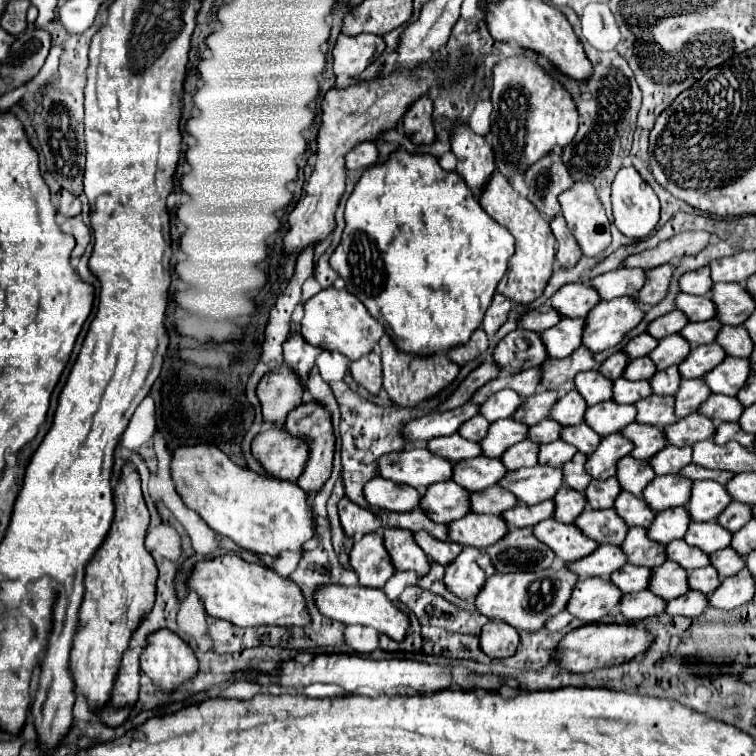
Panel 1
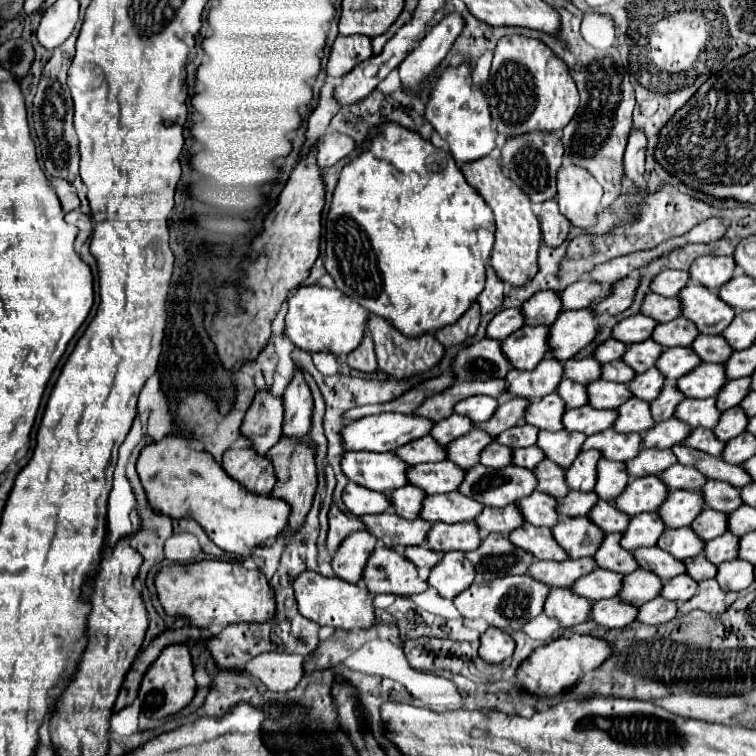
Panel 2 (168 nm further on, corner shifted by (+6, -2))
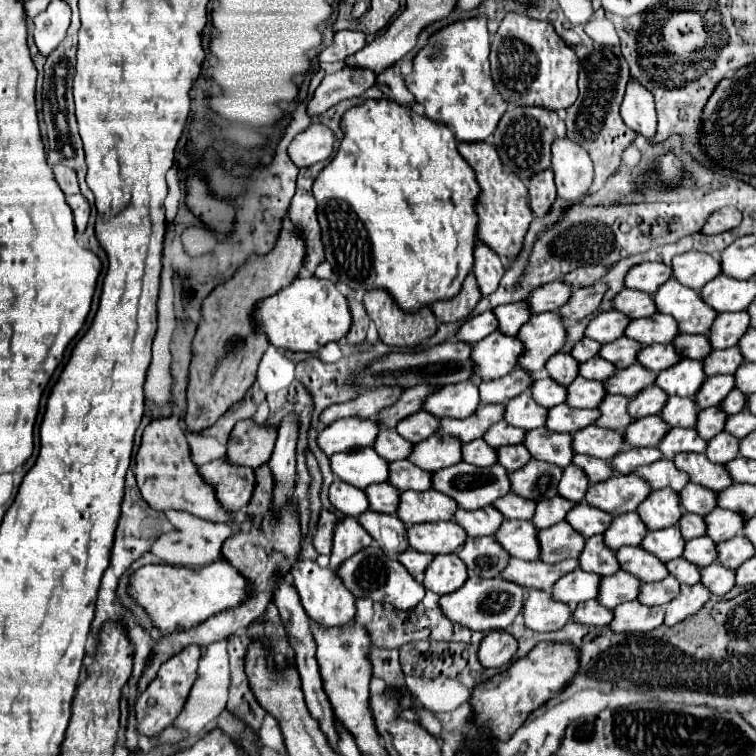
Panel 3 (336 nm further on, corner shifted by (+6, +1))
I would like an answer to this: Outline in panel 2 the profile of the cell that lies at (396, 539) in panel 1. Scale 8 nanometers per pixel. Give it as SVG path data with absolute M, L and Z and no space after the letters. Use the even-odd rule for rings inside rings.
M381 544L375 546L369 556L361 582L367 586L371 596L377 594L395 594L409 596L421 594L429 586L417 576L417 568L409 564L409 560L395 550L389 550Z

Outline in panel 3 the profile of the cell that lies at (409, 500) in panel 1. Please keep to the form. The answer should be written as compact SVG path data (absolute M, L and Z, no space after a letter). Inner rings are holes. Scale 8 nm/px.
M335 479L335 483L329 489L329 499L335 505L337 511L341 511L343 515L351 515L351 517L359 517L363 511L369 509L369 501L363 489L351 487L349 483Z

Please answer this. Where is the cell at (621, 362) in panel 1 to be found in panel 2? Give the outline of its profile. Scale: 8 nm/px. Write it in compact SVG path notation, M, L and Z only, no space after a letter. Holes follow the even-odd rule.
M583 358L583 360L569 360L563 364L565 366L565 378L579 382L587 386L589 382L601 378L601 364L595 358Z

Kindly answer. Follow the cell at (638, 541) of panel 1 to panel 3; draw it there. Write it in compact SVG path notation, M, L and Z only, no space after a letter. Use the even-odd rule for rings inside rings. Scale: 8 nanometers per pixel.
M593 535L585 543L585 551L579 557L579 565L583 571L597 573L597 575L613 575L621 569L617 563L615 551L609 549L603 541L603 535Z

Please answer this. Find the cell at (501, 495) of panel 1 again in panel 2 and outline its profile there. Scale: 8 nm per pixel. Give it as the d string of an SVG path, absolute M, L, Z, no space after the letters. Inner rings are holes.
M433 494L425 496L421 518L427 522L445 522L445 524L457 524L457 522L471 522L483 506L479 502L473 502L471 498L465 498L463 494Z

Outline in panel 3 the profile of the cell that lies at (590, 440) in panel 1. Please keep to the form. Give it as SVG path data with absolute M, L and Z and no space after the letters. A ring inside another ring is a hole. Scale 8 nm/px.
M537 427L527 431L525 447L533 459L553 463L557 467L567 467L573 459L573 437L569 433L549 431L547 427Z

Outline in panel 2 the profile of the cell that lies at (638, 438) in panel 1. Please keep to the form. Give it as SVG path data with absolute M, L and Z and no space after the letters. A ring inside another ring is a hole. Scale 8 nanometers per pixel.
M613 428L589 436L581 450L599 450L603 458L627 462L641 450L641 434L619 434Z

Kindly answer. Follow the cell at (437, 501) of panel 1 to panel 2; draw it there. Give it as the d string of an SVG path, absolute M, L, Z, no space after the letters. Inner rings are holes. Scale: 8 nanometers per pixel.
M409 484L393 490L389 496L395 514L399 514L401 518L407 518L407 520L419 518L423 498L425 498L425 494L421 494L421 490L417 490L417 486L409 486Z

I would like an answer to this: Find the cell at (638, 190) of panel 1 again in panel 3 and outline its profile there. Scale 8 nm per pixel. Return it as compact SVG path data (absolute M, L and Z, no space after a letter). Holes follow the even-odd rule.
M629 81L627 93L621 105L621 117L625 119L625 125L629 129L643 135L645 139L655 137L657 117L655 117L653 95L649 95L649 91L645 91L645 87L641 87L635 81Z

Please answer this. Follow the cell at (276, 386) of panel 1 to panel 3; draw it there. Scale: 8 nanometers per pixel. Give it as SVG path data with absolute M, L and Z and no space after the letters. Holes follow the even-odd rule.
M253 419L237 421L229 435L227 459L235 465L257 469L267 463L277 439L277 429L269 423L259 425Z

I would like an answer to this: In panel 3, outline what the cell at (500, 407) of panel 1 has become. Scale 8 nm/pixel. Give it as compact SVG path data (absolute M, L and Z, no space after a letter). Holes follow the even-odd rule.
M473 381L469 383L455 383L455 385L445 385L429 399L425 401L425 411L439 415L439 417L455 417L455 419L465 419L477 411L481 405L479 389Z

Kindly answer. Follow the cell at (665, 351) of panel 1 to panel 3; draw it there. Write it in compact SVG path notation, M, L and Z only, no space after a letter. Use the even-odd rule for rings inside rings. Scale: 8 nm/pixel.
M621 337L613 343L607 343L601 347L599 355L607 361L611 361L617 369L625 369L629 365L633 365L637 361L637 353L643 349L641 343L633 341L633 339L627 339L627 337Z

